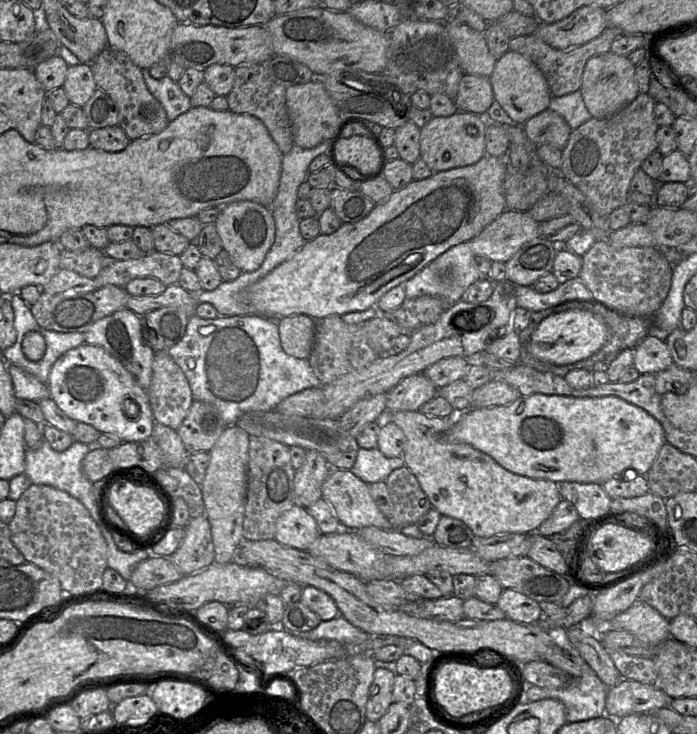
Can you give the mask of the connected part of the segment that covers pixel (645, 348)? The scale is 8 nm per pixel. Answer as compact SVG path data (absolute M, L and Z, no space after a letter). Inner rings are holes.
M656 335L644 337L635 350L633 365L640 374L665 370L673 364L666 341Z

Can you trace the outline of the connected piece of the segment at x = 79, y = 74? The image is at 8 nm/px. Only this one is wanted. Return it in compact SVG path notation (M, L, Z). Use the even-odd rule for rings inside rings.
M90 65L69 66L62 87L71 104L84 106L97 89Z

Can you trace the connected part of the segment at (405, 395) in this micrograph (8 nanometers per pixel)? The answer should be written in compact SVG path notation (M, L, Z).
M424 373L406 377L387 393L388 412L419 411L437 395L438 388Z

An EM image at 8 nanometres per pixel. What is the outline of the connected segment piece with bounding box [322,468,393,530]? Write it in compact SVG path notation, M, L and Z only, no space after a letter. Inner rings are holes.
M331 469L322 485L322 498L332 508L343 530L368 526L393 529L373 500L369 485L350 470Z

